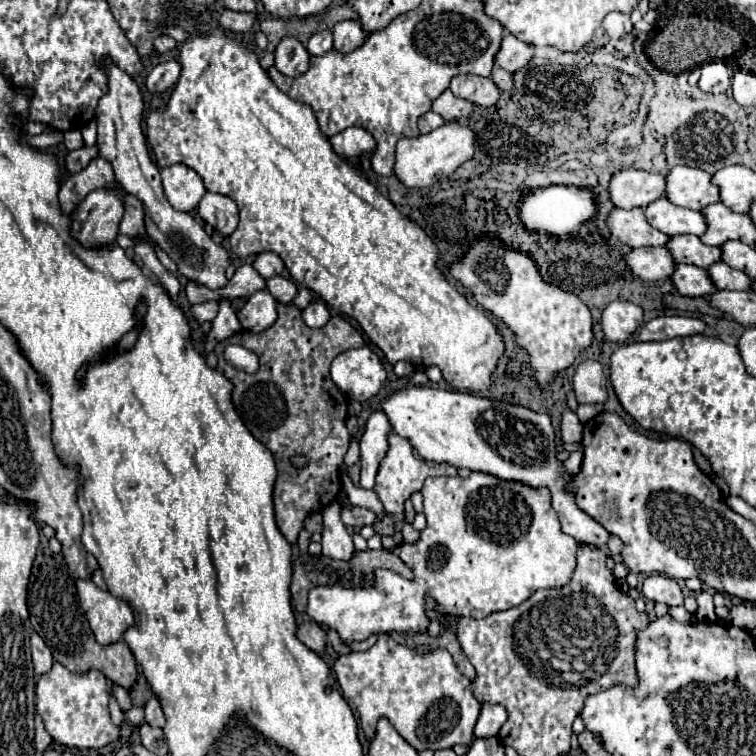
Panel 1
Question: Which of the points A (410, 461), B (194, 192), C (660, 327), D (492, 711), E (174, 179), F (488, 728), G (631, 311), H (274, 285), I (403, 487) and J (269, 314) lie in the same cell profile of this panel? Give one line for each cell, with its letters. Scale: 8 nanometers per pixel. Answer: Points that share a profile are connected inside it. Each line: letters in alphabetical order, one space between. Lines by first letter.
A I
B E
C
D F
G
H
J

